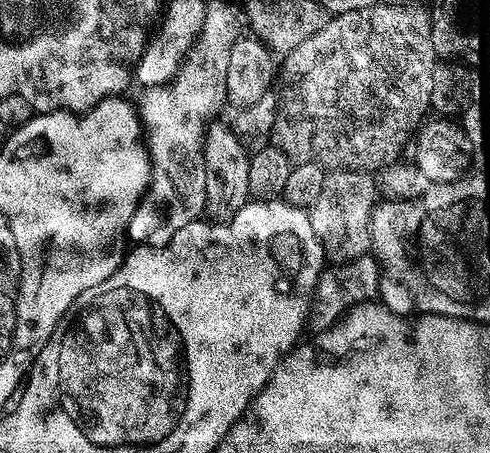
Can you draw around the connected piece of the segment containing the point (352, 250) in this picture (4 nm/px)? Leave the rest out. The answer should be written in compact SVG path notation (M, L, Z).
M333 169L328 172L323 181L323 187L319 189L319 197L307 209L311 229L315 229L315 237L325 250L326 260L334 264L348 263L350 259L358 259L361 255L368 255L371 251L371 217L373 209L379 202L377 187L373 184L370 172L365 169Z

